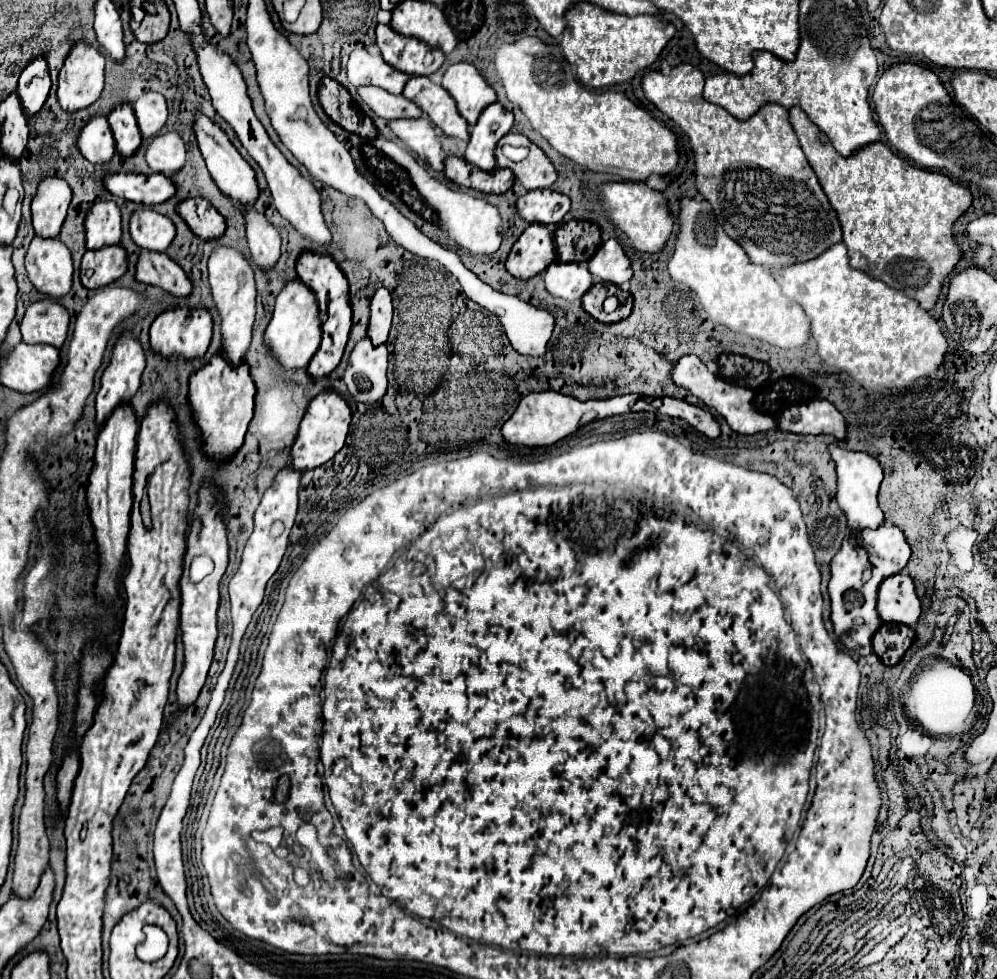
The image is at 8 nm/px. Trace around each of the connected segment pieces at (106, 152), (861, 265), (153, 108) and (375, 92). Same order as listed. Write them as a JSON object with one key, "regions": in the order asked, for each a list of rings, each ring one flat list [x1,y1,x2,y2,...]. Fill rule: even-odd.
{"regions":[[[93,117,79,135,79,151,91,163,107,163,115,155,113,131,105,117]],[[797,107,789,109,789,123,831,207,837,211,851,267,875,275,893,289,919,301,923,309,931,309,939,297,943,279,961,257,951,227,955,219,969,209,971,191,939,171,915,167,881,141,843,157,835,151,825,133]],[[145,93,143,97,139,97,139,101,133,103,133,111,137,117,137,125,141,129,141,135,145,139,155,137,163,125,167,123,167,101,161,93]],[[359,87,357,95,383,119,399,119,399,117,419,117,421,109,405,99,403,95,391,95,379,87]]]}

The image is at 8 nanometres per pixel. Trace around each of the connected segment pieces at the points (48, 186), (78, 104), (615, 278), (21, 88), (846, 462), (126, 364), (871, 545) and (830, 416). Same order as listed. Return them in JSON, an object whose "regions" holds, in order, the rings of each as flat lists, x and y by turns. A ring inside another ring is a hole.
{"regions":[[[49,177,39,183,37,195,31,203,33,229,39,237,49,239,59,237,69,201,71,201,71,189,63,179]],[[87,43,75,45,59,71,59,107,75,113,95,103,103,91,103,67,105,57,95,47]],[[607,239,605,243,601,243,597,253,589,259,587,267,595,281,607,281,613,285,623,285,633,275,631,261,615,239]],[[37,57,25,67,17,85,17,95,21,99,27,119,31,119,41,111,43,103,47,101,49,87,51,87,51,79,49,79,47,63,43,57]],[[835,443,829,445,829,453,837,465,837,501,843,509,843,513,847,515,847,521,875,521,881,515,881,509,877,505,877,483,883,481,883,469,877,463,877,459,873,459,867,453,861,451,847,451,837,447],[867,481,873,481,873,485,869,485]],[[125,333,113,347,111,363,101,377,101,389,97,393,97,429,109,419,109,415,131,401,139,389,139,379,145,369,145,355,129,333]],[[881,525,879,529,863,529,861,545,869,553,871,565,885,577,899,573,911,557,911,549,905,541,903,531,893,525]],[[815,399,805,405,793,405,777,415,777,429,797,435,833,435,835,439,845,437,845,419,833,403]]]}

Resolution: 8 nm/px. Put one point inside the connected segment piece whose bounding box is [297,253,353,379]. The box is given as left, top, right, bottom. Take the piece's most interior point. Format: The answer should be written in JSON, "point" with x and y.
{"point":[320,273]}

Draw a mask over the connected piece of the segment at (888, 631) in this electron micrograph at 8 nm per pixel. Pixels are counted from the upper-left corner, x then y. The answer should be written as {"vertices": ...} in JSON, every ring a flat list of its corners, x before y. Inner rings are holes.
{"vertices":[[883,623,873,635,873,653,881,659,881,663,897,665,913,637,913,629,903,623]]}

